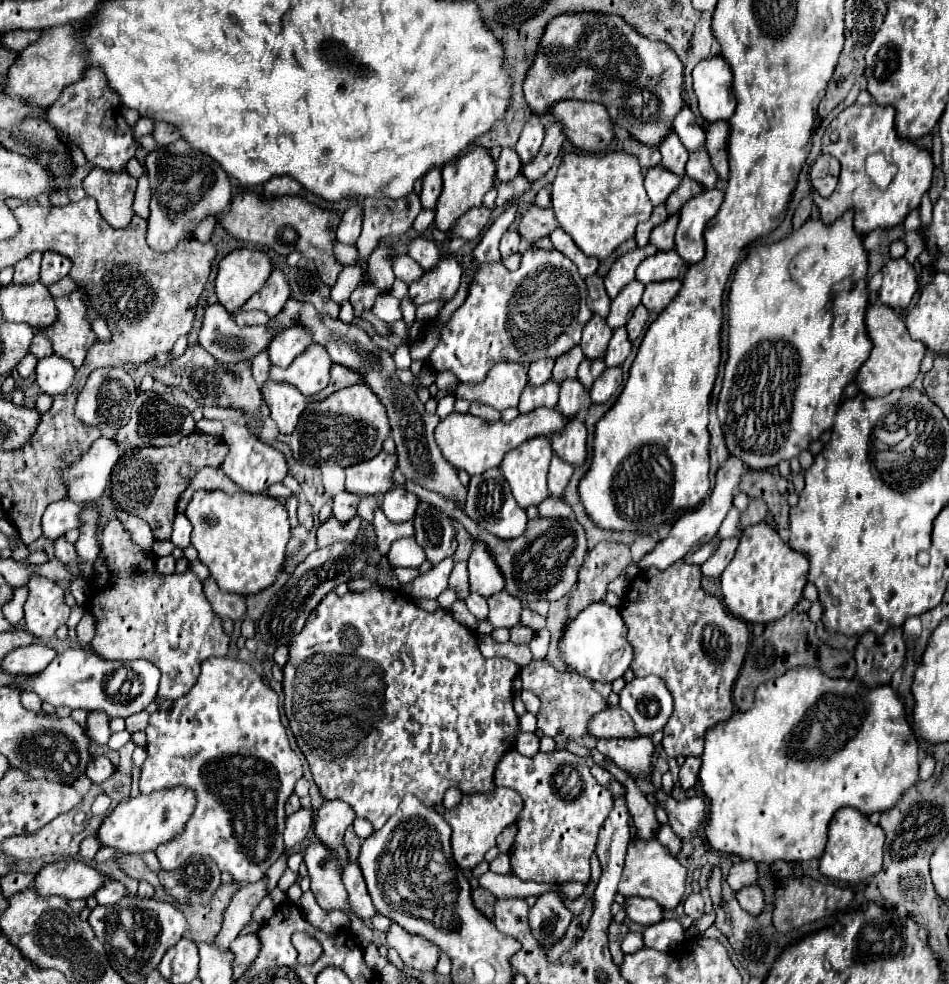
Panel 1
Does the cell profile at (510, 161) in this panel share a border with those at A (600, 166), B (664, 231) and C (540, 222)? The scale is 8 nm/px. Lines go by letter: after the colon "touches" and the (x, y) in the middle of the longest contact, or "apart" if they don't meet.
A: apart
B: apart
C: apart

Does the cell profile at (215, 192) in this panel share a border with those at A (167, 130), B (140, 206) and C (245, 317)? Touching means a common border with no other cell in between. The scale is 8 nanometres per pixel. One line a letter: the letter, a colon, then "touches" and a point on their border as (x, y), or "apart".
A: touches (169, 143)
B: touches (150, 193)
C: apart

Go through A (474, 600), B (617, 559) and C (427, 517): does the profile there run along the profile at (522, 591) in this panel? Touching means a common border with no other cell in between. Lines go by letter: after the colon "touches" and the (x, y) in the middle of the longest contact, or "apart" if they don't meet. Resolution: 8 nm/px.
A: apart
B: touches (580, 568)
C: touches (436, 508)

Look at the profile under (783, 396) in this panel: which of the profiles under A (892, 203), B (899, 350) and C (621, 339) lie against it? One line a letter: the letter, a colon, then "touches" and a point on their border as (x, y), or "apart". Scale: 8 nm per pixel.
A: touches (841, 217)
B: touches (869, 340)
C: apart

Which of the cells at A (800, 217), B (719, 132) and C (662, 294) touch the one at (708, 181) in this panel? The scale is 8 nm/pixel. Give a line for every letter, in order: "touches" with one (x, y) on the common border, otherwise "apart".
A: apart
B: touches (713, 166)
C: apart

